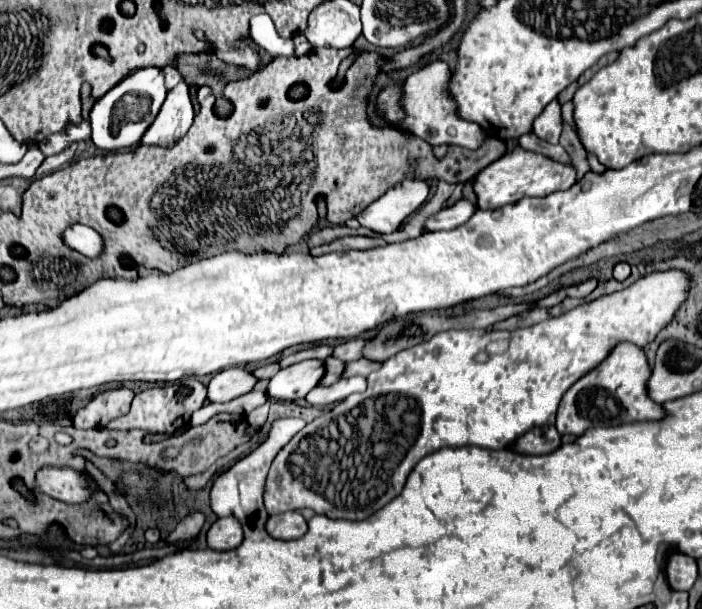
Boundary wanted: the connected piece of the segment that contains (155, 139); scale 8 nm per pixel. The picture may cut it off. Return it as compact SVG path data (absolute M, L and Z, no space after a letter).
M179 82L167 94L161 112L157 114L153 124L145 130L139 144L169 148L187 134L191 124L193 124L193 104L189 98L189 86L185 82Z

